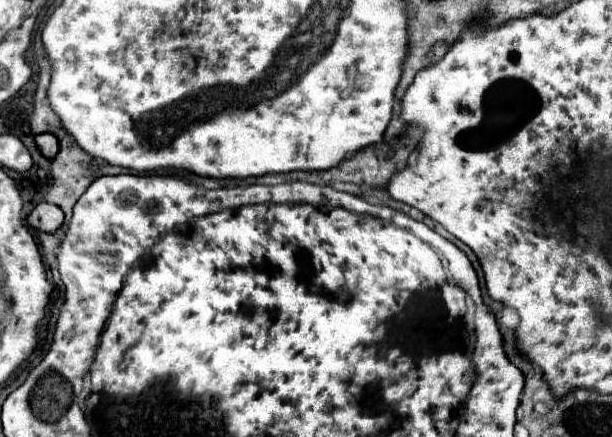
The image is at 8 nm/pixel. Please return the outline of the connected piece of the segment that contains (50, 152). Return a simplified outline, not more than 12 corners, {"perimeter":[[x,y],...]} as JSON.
{"perimeter":[[38,134],[34,140],[46,158],[58,154],[54,134]]}

